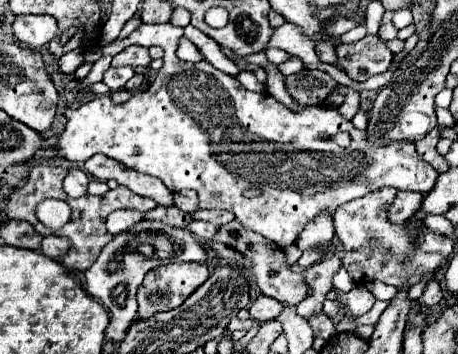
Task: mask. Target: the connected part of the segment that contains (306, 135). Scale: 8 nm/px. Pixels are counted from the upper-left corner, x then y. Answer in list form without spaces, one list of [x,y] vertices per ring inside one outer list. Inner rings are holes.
[[[142,23],[127,38],[115,40],[104,46],[102,48],[103,55],[110,56],[117,55],[130,45],[141,45],[147,48],[151,46],[162,47],[164,50],[164,67],[158,71],[154,83],[152,83],[146,91],[134,91],[134,95],[130,97],[130,101],[126,101],[126,103],[122,103],[122,105],[116,105],[116,103],[110,99],[110,95],[102,95],[102,97],[96,97],[96,99],[92,99],[92,101],[82,103],[78,109],[66,107],[62,114],[65,117],[68,117],[68,125],[66,125],[66,129],[64,129],[63,133],[58,137],[58,141],[54,143],[54,153],[56,153],[56,157],[62,157],[62,159],[66,159],[66,161],[82,161],[82,163],[84,163],[84,161],[90,159],[92,155],[102,153],[102,155],[106,155],[106,157],[110,157],[110,159],[114,159],[114,161],[118,161],[118,163],[122,163],[122,165],[126,165],[126,167],[130,167],[130,169],[136,169],[136,171],[140,171],[140,173],[154,175],[154,177],[162,179],[164,185],[170,189],[170,193],[178,193],[178,191],[184,191],[184,189],[194,189],[194,191],[198,193],[198,199],[200,199],[200,209],[228,209],[228,211],[234,211],[234,213],[236,213],[236,219],[238,219],[244,227],[250,227],[252,231],[264,235],[266,239],[278,243],[280,247],[292,245],[292,243],[298,239],[298,235],[300,235],[300,231],[304,229],[304,225],[306,225],[308,221],[312,221],[322,209],[328,209],[330,213],[334,213],[342,203],[352,201],[352,199],[356,199],[356,197],[360,197],[360,195],[368,195],[370,191],[376,191],[376,189],[382,189],[382,187],[396,187],[396,189],[400,189],[400,191],[418,191],[418,193],[430,193],[430,191],[434,189],[436,179],[438,179],[438,171],[436,171],[430,163],[426,163],[426,161],[416,153],[414,143],[392,143],[390,147],[374,145],[374,143],[366,141],[366,137],[364,137],[366,131],[358,131],[358,129],[352,125],[352,121],[346,121],[346,119],[338,113],[336,107],[330,107],[330,105],[328,105],[328,107],[326,107],[326,105],[324,105],[324,107],[314,105],[314,107],[306,107],[304,111],[292,111],[292,109],[284,107],[282,103],[278,103],[274,97],[268,97],[266,93],[252,93],[252,91],[246,91],[234,77],[224,75],[222,71],[214,69],[214,67],[212,67],[210,63],[206,63],[206,61],[194,63],[194,65],[192,65],[192,63],[184,63],[184,61],[180,61],[176,55],[177,44],[183,34],[183,28],[170,25],[170,23],[155,25]],[[194,71],[196,71],[196,73],[200,71],[200,73],[204,73],[206,77],[194,77]],[[340,131],[348,131],[348,133],[352,135],[352,143],[350,143],[348,149],[342,149],[342,147],[338,147],[336,143],[330,143],[330,137],[334,137],[334,135],[340,133]],[[246,187],[258,187],[258,189],[262,191],[262,195],[260,195],[260,197],[254,197],[254,199],[248,199],[248,197],[242,195],[242,191],[244,191]]]

